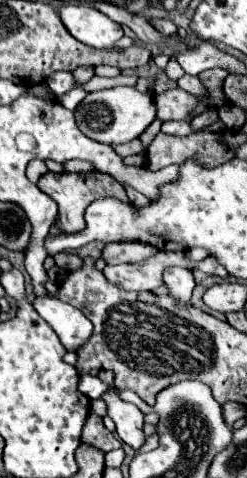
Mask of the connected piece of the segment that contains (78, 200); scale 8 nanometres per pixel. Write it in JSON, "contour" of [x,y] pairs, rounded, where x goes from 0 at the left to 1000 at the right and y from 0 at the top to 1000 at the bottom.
{"contour":[[[360,356],[360,360],[320,360],[320,364],[296,364],[296,360],[247,360],[247,364],[223,364],[223,360],[190,360],[182,368],[166,368],[166,377],[150,381],[150,389],[215,410],[215,418],[239,427],[239,452],[231,452],[231,464],[223,473],[263,485],[263,490],[296,490],[296,485],[320,485],[344,477],[344,460],[336,460],[336,444],[344,435],[393,418],[393,410],[474,410],[474,414],[514,414],[506,406],[506,393],[441,364],[409,364],[393,356]]]}

